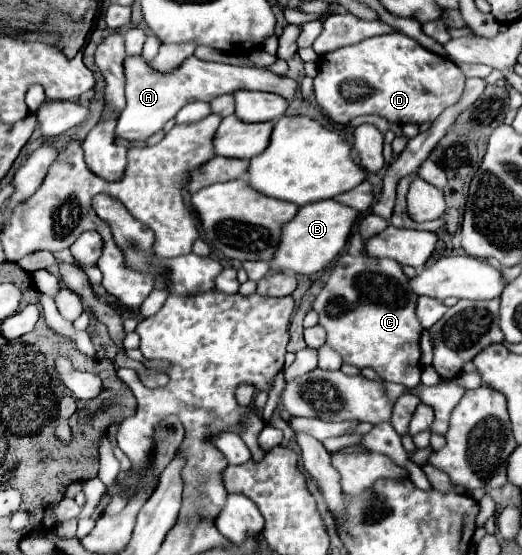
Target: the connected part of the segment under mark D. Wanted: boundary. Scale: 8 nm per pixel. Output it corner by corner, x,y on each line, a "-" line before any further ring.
401,32
371,36
359,44
343,46
323,54
319,60
319,74
315,76
317,104
321,106
325,116
329,116
333,122
341,126
349,126
349,122
355,116
365,114
377,114
397,124
433,122
445,108
459,102
463,88
465,88
465,74
461,72
459,66
455,66
451,60
443,56
425,50
417,40

